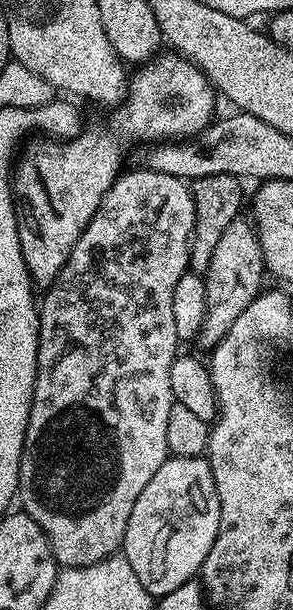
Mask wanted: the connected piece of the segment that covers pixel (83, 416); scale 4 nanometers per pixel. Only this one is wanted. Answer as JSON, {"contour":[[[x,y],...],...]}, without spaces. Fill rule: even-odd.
{"contour":[[[138,167],[134,173],[124,172],[107,191],[101,208],[91,223],[87,223],[79,243],[75,243],[57,278],[44,290],[45,301],[43,297],[39,305],[41,336],[37,338],[37,378],[25,432],[17,492],[20,508],[31,515],[31,519],[35,519],[35,523],[39,523],[47,535],[58,566],[70,569],[91,567],[114,556],[125,544],[127,519],[131,519],[131,507],[135,507],[135,499],[139,499],[143,487],[151,483],[151,475],[155,475],[155,471],[159,471],[159,467],[163,467],[163,463],[171,456],[167,447],[167,415],[175,404],[171,391],[171,363],[179,356],[175,310],[171,308],[171,299],[175,299],[175,287],[179,279],[189,269],[189,247],[196,228],[193,190],[182,178],[163,175],[144,167]]]}

